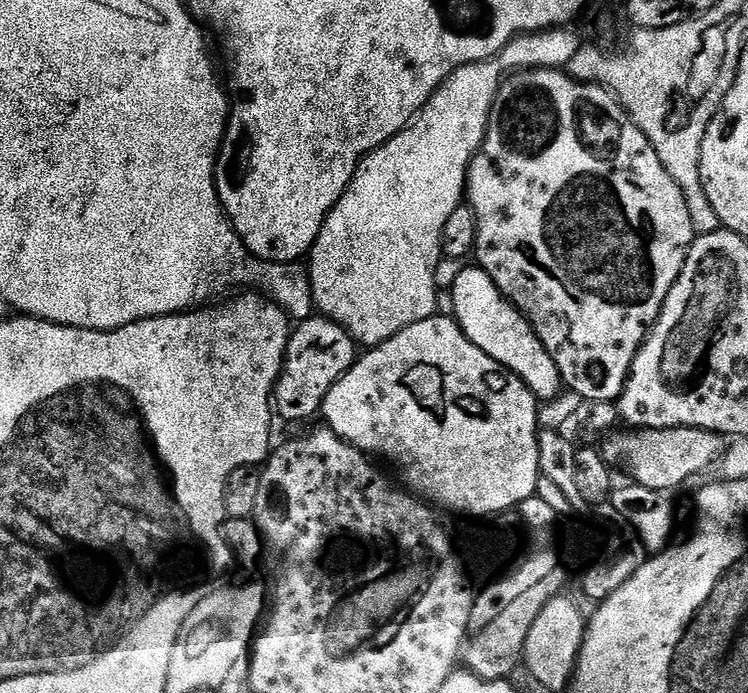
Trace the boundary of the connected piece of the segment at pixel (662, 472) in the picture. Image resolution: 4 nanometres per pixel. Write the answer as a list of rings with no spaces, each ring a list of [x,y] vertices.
[[[642,428],[639,430],[613,431],[602,447],[604,461],[610,466],[621,468],[629,472],[631,478],[637,485],[649,488],[656,492],[671,493],[671,488],[679,489],[691,475],[698,475],[710,466],[724,453],[726,447],[725,437],[718,432],[707,432],[705,428]]]

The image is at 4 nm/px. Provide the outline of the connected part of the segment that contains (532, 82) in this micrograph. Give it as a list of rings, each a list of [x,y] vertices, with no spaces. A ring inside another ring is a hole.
[[[559,68],[517,70],[501,83],[494,98],[484,144],[473,158],[472,165],[468,167],[466,200],[476,218],[474,256],[480,259],[477,260],[479,267],[484,268],[486,274],[490,274],[500,293],[528,319],[542,346],[546,346],[550,358],[554,358],[554,366],[558,366],[563,387],[567,391],[569,388],[570,391],[577,392],[581,401],[619,401],[634,358],[643,346],[652,325],[659,318],[662,306],[682,270],[694,239],[686,198],[678,182],[674,182],[666,166],[662,166],[646,134],[638,130],[638,126],[628,116],[619,100],[601,84],[583,84],[581,80],[575,80],[567,71]]]

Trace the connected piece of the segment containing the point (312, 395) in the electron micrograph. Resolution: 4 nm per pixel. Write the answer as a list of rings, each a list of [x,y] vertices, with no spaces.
[[[311,316],[296,327],[289,335],[283,368],[273,388],[275,415],[288,422],[298,422],[315,413],[317,415],[323,407],[326,394],[358,358],[358,346],[352,336],[328,317]]]

